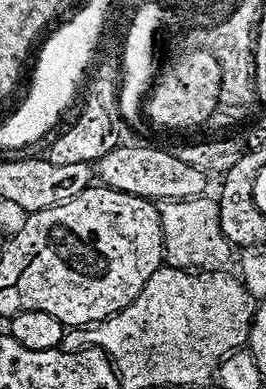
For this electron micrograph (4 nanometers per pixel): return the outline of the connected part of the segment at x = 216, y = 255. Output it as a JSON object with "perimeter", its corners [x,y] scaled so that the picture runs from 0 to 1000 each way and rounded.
{"perimeter":[[[786,501],[714,504],[703,514],[632,514],[598,532],[609,573],[609,645],[635,686],[812,699],[846,692],[872,630],[827,591],[820,527]]]}

